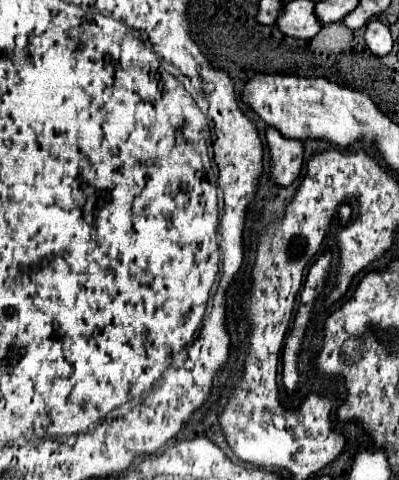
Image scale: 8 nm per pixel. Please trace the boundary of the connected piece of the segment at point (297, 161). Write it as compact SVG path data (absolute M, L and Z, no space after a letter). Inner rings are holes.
M276 128L266 130L266 140L272 154L272 180L290 186L302 170L304 164L304 144L302 140L290 140L286 136L280 136Z

